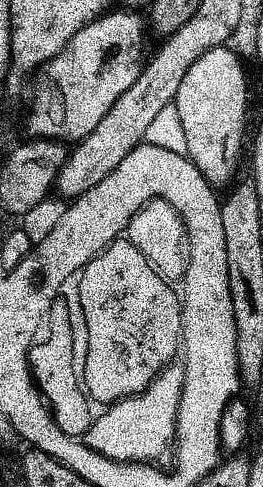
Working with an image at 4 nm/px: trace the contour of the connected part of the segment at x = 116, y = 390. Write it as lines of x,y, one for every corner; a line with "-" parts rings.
140,256
141,272
134,277
136,288
136,302
118,302
122,320
102,318
100,324
92,324
92,340
85,345
86,360
83,359
83,381
88,390
94,391
94,396
100,400
107,400
110,405
121,400
142,394
153,380
165,368
179,345
183,327
183,313
180,293
164,278
163,273
152,263
151,258

